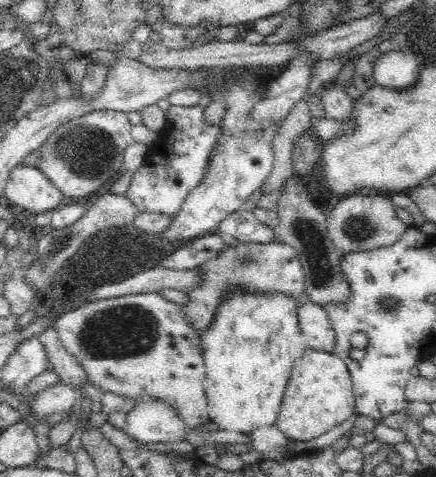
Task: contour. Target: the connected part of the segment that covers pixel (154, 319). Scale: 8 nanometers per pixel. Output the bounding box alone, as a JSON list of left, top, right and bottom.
[51,291,210,429]

